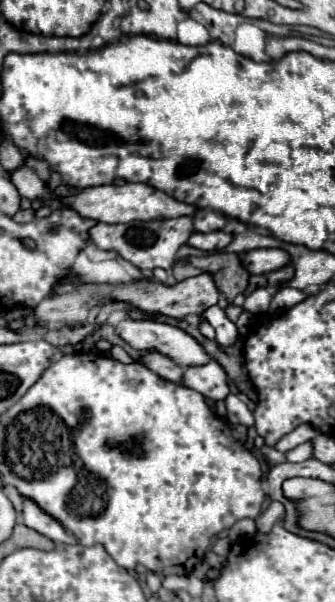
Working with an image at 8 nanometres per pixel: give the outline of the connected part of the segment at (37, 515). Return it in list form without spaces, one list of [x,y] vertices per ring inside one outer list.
[[[24,498],[22,522],[24,522],[28,528],[32,528],[32,530],[36,530],[36,532],[40,532],[40,534],[44,534],[44,536],[48,536],[52,542],[76,544],[76,538],[74,538],[70,532],[66,532],[66,530],[60,526],[60,522],[56,522],[50,514],[46,514],[44,510],[40,510],[40,506],[36,506],[36,502],[32,502],[32,500],[28,500],[28,498]]]

